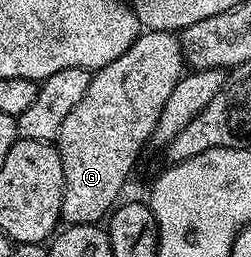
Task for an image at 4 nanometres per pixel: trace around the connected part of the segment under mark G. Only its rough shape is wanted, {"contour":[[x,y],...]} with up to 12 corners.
{"contour":[[145,31],[56,139],[61,221],[97,225],[186,68]]}

